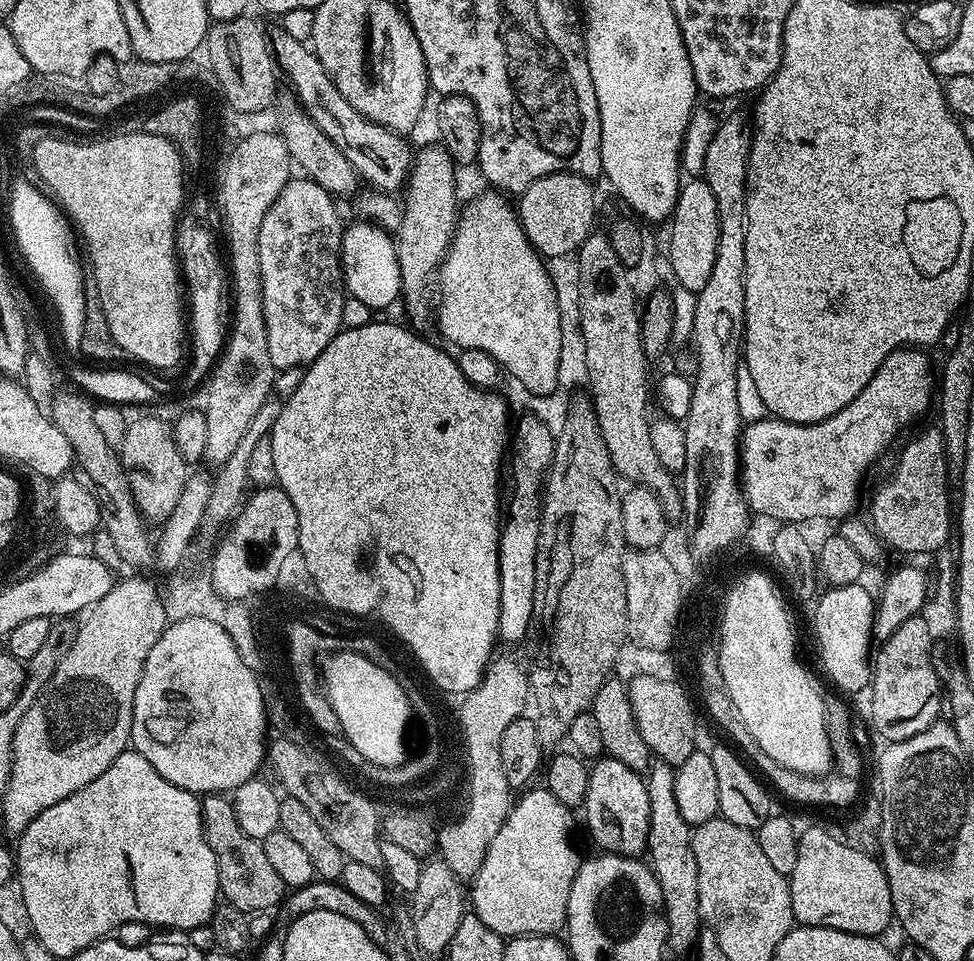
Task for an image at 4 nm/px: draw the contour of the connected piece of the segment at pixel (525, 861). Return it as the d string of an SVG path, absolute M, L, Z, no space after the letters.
M536 787L528 790L533 792L525 791L525 796L521 800L519 797L513 803L502 830L498 830L494 842L490 842L490 850L475 880L470 884L471 911L475 912L478 918L482 918L482 922L486 922L490 930L505 938L547 936L559 933L559 928L561 931L565 927L570 886L574 886L574 874L579 870L582 859L581 853L578 854L572 849L573 809L558 802L558 798L554 798L554 794L550 794L547 788Z

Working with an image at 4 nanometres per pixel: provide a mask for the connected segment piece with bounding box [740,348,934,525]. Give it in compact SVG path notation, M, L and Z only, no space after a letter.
M900 348L897 352L892 352L886 358L886 362L882 362L882 366L878 366L876 373L870 378L870 382L866 386L866 390L862 390L862 394L858 394L858 398L854 398L854 402L850 402L850 406L846 406L842 410L838 410L838 414L834 414L830 418L826 418L817 424L795 424L794 422L786 422L775 418L765 418L749 423L743 429L740 437L740 479L744 490L744 498L748 502L748 507L753 513L756 512L760 516L769 516L775 522L783 522L786 524L799 525L800 520L833 520L839 522L845 518L851 517L852 512L856 508L856 503L860 500L860 483L864 480L864 475L872 468L872 463L891 446L896 440L896 435L903 428L908 428L915 422L919 416L924 416L928 412L928 407L934 404L934 372L932 376L932 364L928 361L929 353L918 348Z

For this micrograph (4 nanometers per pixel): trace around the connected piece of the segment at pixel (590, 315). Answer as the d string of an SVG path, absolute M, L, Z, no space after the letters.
M600 230L593 231L591 236L582 242L579 252L575 253L579 269L579 299L581 310L581 333L585 338L586 362L589 364L589 378L587 387L592 388L590 395L591 408L596 413L597 426L600 428L601 438L606 444L606 450L612 459L615 475L625 476L632 486L648 488L657 496L669 521L675 522L684 516L684 493L677 477L668 472L658 460L650 442L648 412L648 363L645 355L643 338L641 336L641 309L636 308L636 292L632 289L629 269L614 254L614 246L608 241L607 235Z

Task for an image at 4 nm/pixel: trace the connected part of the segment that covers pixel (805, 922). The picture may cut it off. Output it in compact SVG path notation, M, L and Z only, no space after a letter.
M824 828L799 833L798 863L789 879L792 918L806 928L833 928L859 936L879 937L893 923L890 886L875 855L852 847Z

